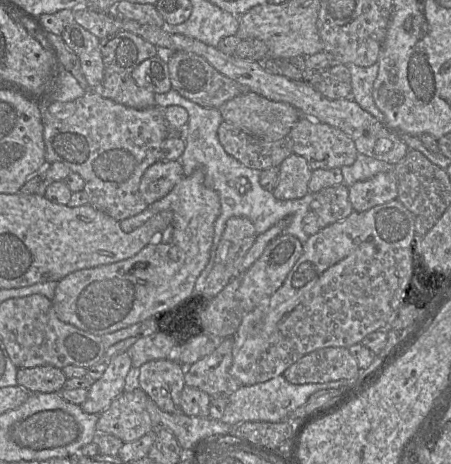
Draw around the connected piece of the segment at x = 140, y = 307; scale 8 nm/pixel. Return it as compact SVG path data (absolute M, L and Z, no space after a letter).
M196 169L189 176L184 176L166 196L148 205L141 213L120 221L121 229L129 233L161 211L173 212L172 223L161 234L162 242L149 243L129 259L77 270L58 281L52 299L57 317L80 330L103 336L151 317L157 320L162 315L170 314L178 303L193 296L196 280L210 259L214 224L221 211L218 193L206 187L204 181L204 170Z

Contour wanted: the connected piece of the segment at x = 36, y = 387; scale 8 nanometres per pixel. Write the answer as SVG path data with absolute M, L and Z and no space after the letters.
M37 366L17 370L17 385L29 393L60 393L66 379L63 371L53 366Z

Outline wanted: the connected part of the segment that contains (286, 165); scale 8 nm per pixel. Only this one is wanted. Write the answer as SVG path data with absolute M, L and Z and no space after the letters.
M292 153L280 164L279 179L273 190L279 200L291 200L304 197L308 192L308 184L312 169L302 156Z

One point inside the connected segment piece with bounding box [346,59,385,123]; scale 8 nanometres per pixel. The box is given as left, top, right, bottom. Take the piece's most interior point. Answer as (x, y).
(362, 78)

